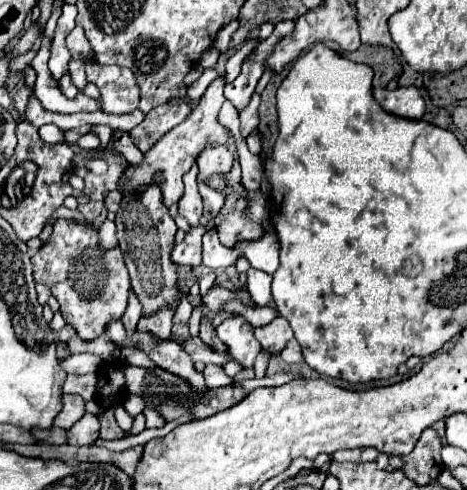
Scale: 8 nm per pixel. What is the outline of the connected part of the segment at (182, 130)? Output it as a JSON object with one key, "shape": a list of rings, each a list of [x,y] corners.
{"shape":[[[219,75],[217,79],[211,81],[211,85],[205,89],[201,101],[193,107],[193,111],[187,115],[187,119],[185,119],[181,125],[177,125],[177,127],[173,127],[171,131],[167,131],[167,133],[145,153],[145,159],[143,159],[141,165],[129,167],[129,171],[127,171],[127,175],[125,175],[125,177],[129,179],[129,183],[119,181],[119,185],[121,185],[123,191],[135,193],[135,191],[139,191],[139,187],[147,187],[147,185],[151,185],[151,183],[157,183],[157,181],[153,179],[153,173],[161,171],[161,173],[163,173],[163,179],[165,179],[163,185],[161,185],[163,203],[167,203],[167,207],[171,207],[171,205],[175,205],[175,203],[181,199],[181,195],[183,195],[183,175],[195,165],[195,161],[197,161],[197,157],[201,155],[201,151],[203,151],[207,145],[227,145],[227,141],[229,141],[229,137],[231,137],[229,129],[227,129],[225,125],[221,125],[219,119],[217,119],[219,109],[221,109],[221,105],[225,103],[225,99],[223,99],[223,87],[225,87],[225,75]]]}

